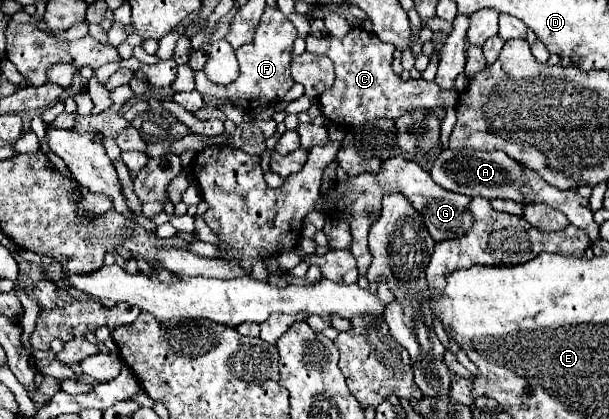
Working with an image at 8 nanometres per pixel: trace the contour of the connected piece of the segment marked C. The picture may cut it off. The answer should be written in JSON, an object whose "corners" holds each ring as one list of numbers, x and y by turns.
{"corners":[[353,27,343,39,323,35,307,37,307,51,317,55,327,55,335,65,335,83,331,89,319,95,321,111,327,119,337,125,355,127,375,117,401,117,403,113,429,107,455,107,459,95,457,91,441,91,435,81,418,80,402,81,391,69,391,59,395,47,379,41,375,33,367,33,361,27]]}

